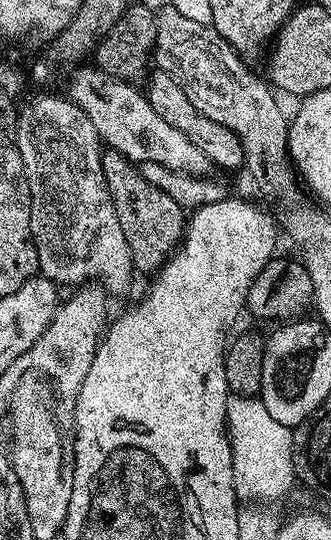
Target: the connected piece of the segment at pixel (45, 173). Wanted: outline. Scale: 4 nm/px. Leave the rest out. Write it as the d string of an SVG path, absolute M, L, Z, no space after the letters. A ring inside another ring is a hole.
M68 96L33 97L17 111L17 146L31 191L31 235L37 248L38 270L61 287L97 282L110 294L127 292L135 278L133 256L105 182L101 162L103 142L95 123Z

